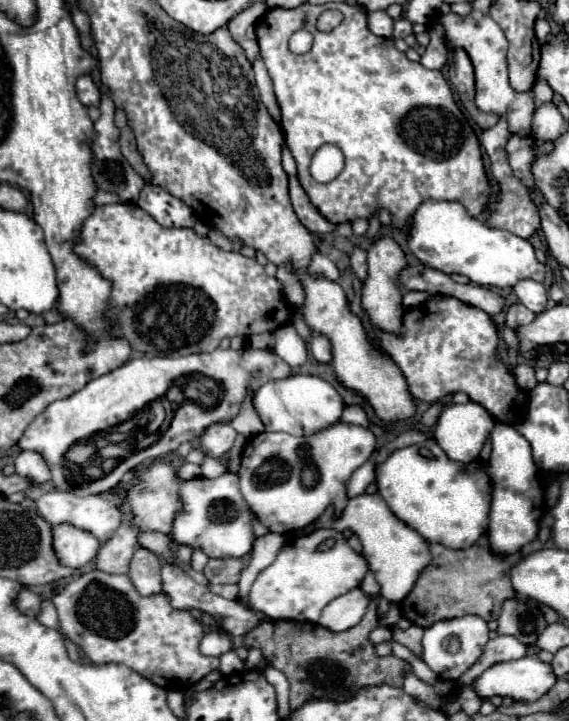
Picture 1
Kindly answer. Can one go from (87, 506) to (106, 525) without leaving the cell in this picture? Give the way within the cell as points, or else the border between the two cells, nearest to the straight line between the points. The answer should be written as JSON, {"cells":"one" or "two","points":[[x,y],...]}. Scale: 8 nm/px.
{"cells":"one","points":[[94,513]]}

